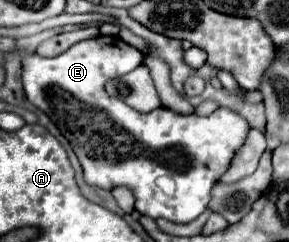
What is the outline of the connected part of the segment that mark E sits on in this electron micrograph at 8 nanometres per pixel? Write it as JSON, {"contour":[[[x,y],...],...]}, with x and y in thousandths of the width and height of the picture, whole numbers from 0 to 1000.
{"contour":[[[343,145],[329,161],[253,186],[239,211],[183,244],[142,236],[128,219],[87,219],[73,236],[73,318],[93,409],[107,409],[128,450],[156,459],[170,492],[197,508],[218,566],[246,591],[260,640],[280,665],[301,764],[370,789],[426,764],[467,806],[467,864],[488,888],[522,905],[578,905],[599,921],[661,921],[716,864],[737,756],[765,740],[827,607],[848,591],[862,508],[785,442],[758,442],[716,483],[689,483],[675,467],[626,475],[571,442],[529,450],[516,467],[481,467],[426,417],[377,401],[363,384],[363,335],[460,293],[488,269],[488,244],[495,227],[481,202],[453,194],[426,161]]]}

